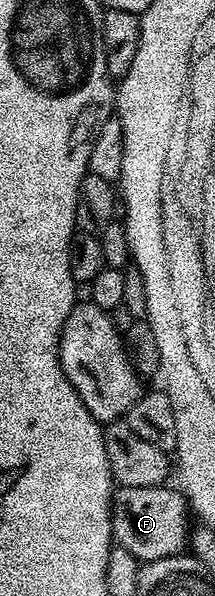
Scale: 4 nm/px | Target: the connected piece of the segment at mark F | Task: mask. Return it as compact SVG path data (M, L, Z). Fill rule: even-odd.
M167 484L154 487L117 488L112 495L112 536L115 544L136 557L137 561L153 561L163 557L172 557L175 553L185 552L190 541L190 506L187 497L179 488L168 489Z

